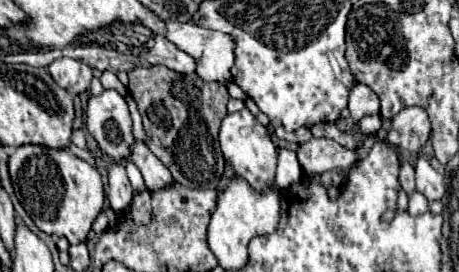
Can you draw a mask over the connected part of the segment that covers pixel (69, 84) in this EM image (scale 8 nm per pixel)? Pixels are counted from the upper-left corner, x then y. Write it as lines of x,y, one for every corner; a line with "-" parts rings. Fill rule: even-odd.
60,58
48,66
50,76
54,82
70,92
72,96
82,94
88,90
90,80
92,80
92,70
88,64
82,64
80,60
74,58

